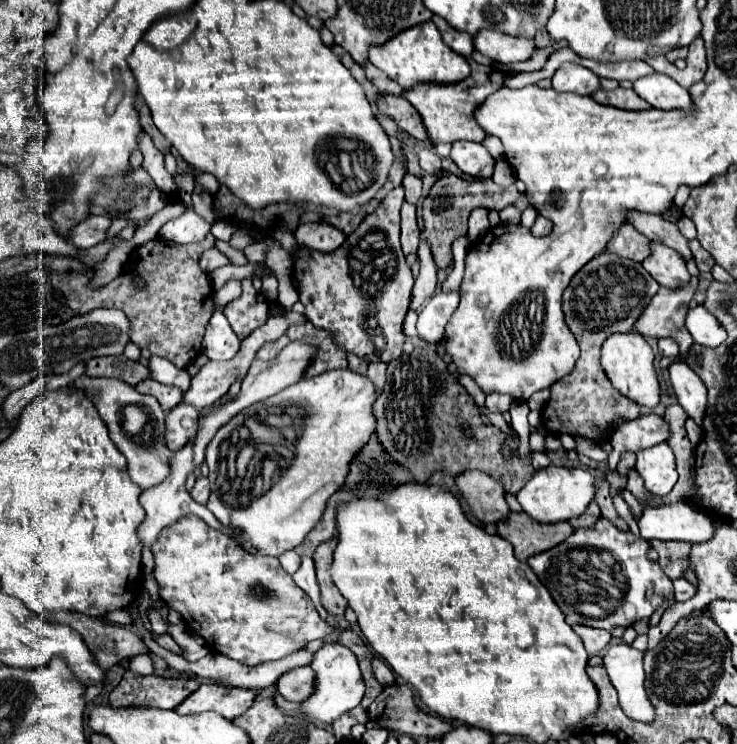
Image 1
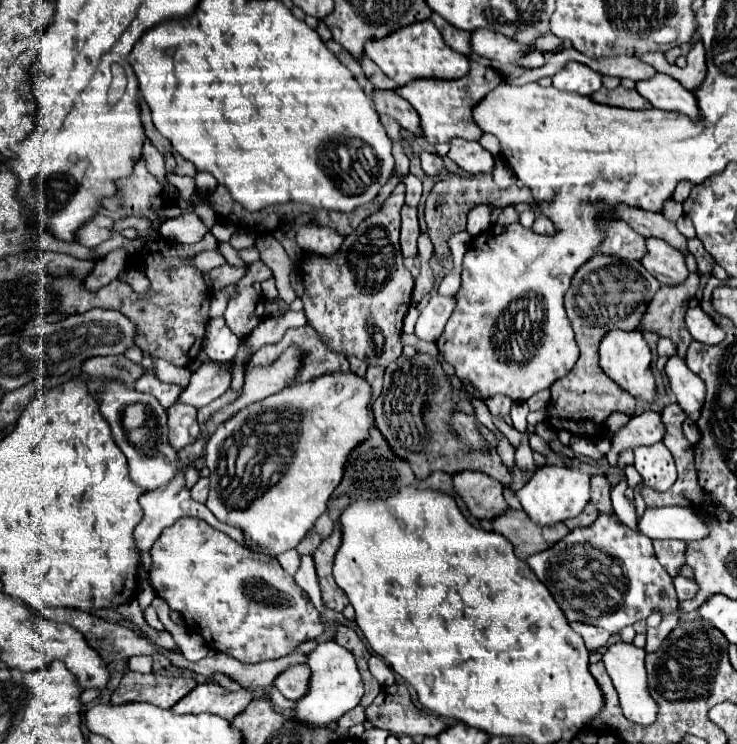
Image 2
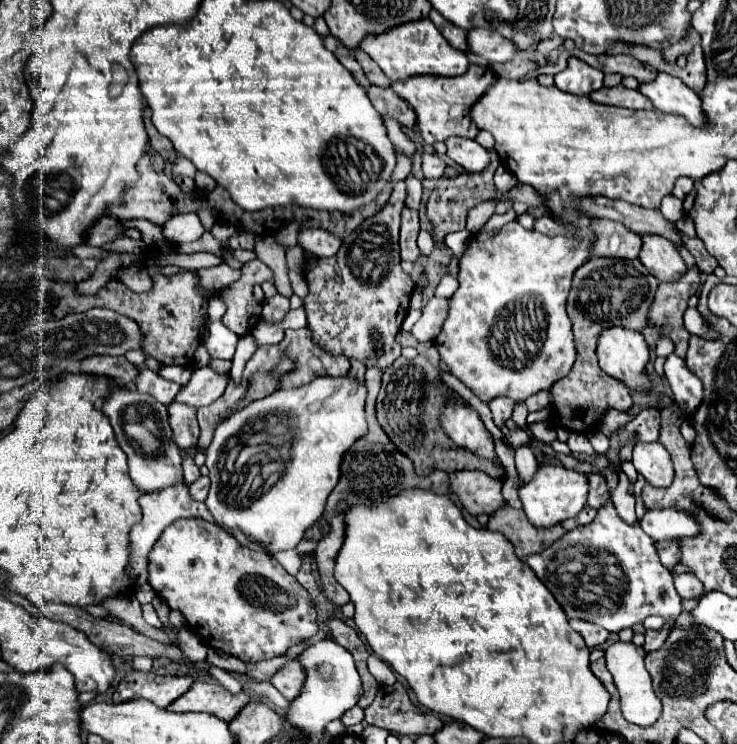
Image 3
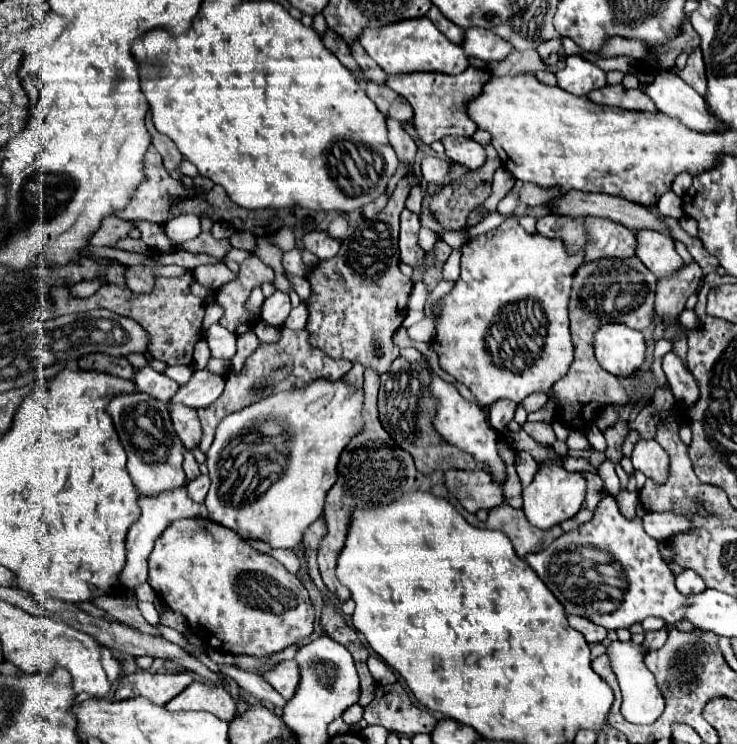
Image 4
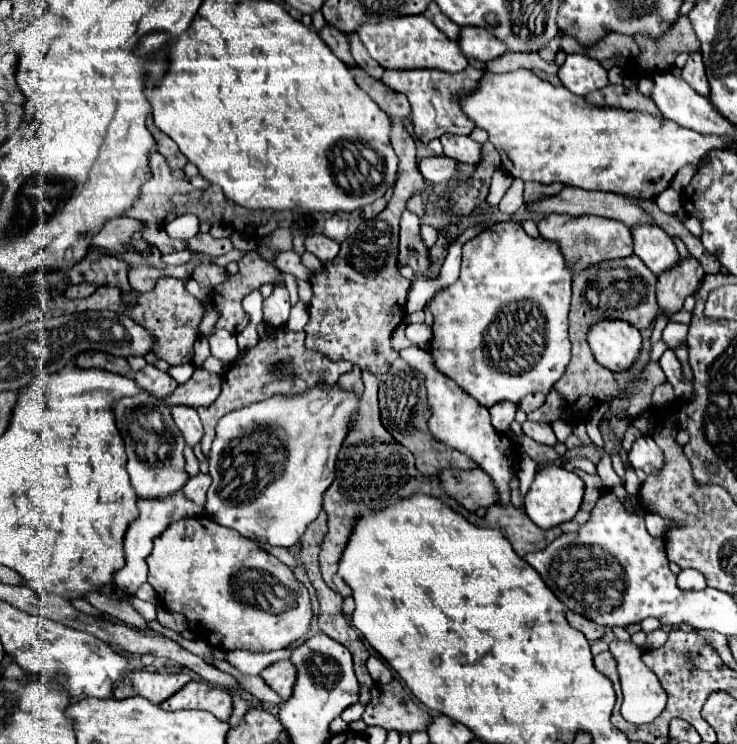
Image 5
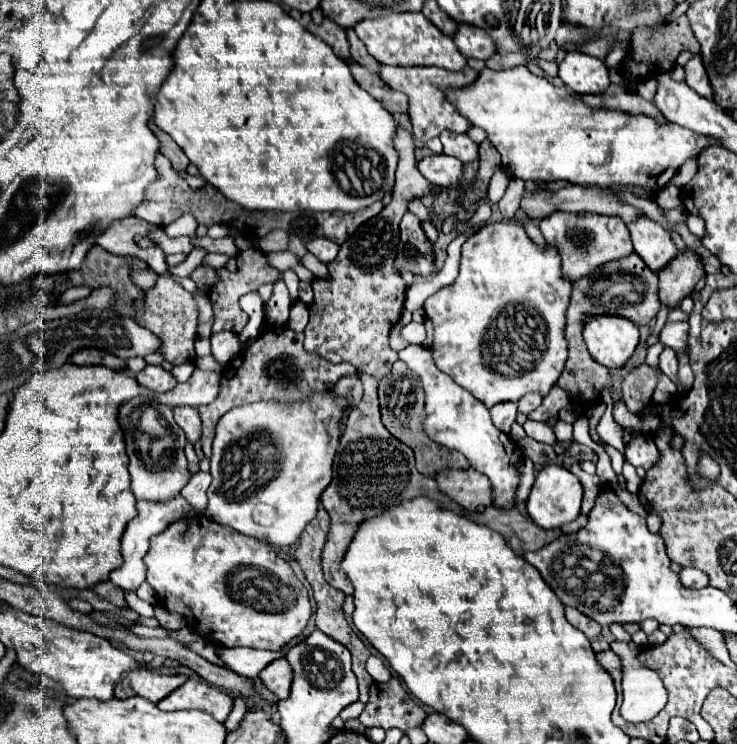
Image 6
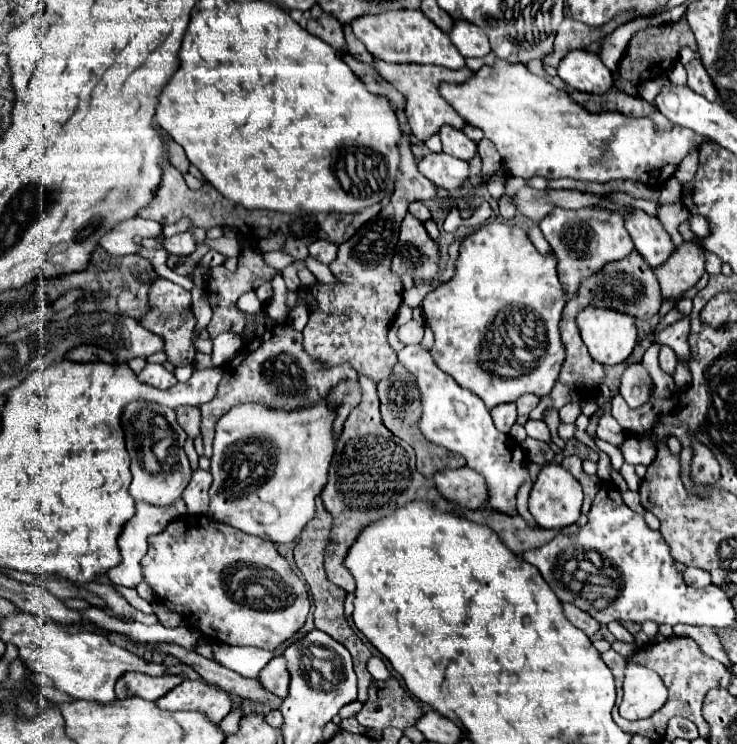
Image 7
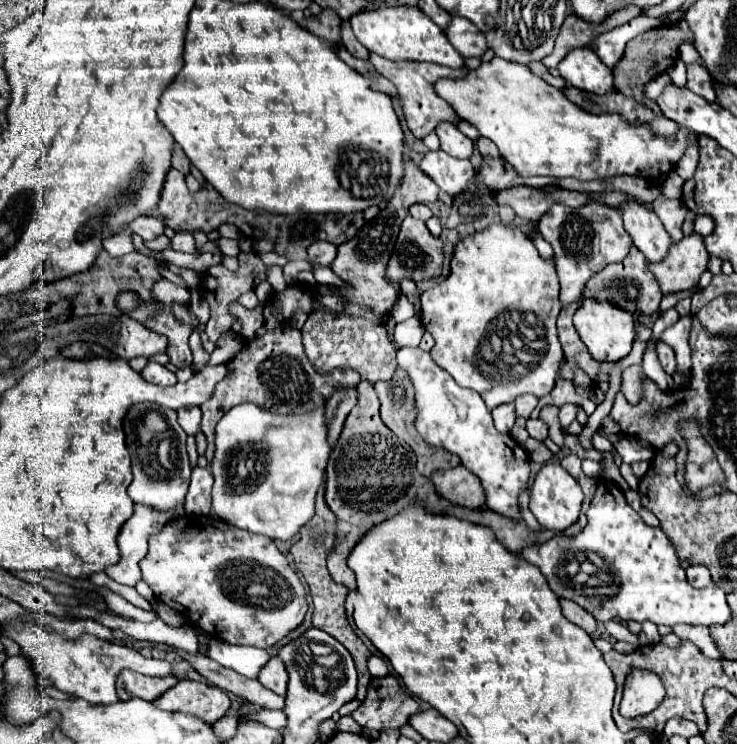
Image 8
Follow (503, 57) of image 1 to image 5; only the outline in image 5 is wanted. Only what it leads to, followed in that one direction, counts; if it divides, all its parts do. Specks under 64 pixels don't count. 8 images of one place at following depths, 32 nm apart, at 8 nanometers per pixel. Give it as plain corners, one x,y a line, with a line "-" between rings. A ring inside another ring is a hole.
462,26
456,42
466,58
478,58
484,62
506,52
506,46
500,44
488,30
474,26

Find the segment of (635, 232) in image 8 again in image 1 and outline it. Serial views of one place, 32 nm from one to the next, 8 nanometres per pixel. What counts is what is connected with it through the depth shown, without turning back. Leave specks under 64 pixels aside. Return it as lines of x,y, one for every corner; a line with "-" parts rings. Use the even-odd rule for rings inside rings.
650,242
650,258
646,258
642,266
660,286
678,288
686,284
686,280
690,280
686,260
676,250
666,248
666,244
662,242

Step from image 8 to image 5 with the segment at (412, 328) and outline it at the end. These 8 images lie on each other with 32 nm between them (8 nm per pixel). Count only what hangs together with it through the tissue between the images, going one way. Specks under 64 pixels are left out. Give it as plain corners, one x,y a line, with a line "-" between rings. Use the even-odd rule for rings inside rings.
408,324
404,332
412,344
424,344
430,338
430,330
426,324

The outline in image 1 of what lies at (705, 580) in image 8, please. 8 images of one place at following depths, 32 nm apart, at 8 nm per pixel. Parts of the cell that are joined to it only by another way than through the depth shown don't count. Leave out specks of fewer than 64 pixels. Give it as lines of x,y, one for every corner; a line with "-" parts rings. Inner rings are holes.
676,578
674,580
674,592
676,592
676,600
688,600
696,594
696,586
690,584
686,578

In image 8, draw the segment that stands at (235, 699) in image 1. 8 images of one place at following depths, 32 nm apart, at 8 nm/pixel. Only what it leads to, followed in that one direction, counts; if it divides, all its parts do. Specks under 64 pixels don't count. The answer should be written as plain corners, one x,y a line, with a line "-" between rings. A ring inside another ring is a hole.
180,680
176,686
166,690
166,694
158,696
152,704
168,712
194,714
196,718
212,724
224,716
230,706
230,698
224,690
216,686

